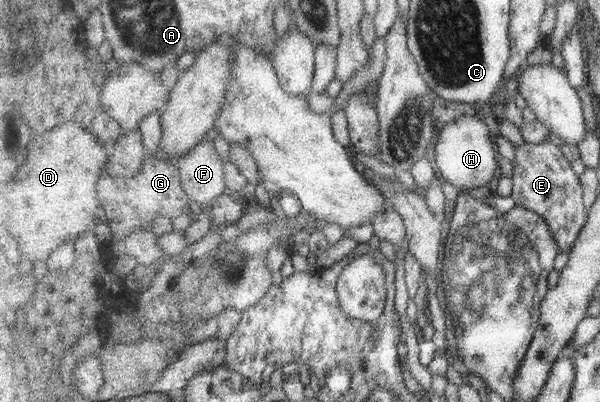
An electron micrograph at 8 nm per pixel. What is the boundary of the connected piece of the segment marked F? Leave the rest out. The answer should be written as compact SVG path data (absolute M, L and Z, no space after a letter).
M204 140L188 154L176 159L182 183L200 209L214 205L222 194L224 185L224 159L220 159L212 140Z

